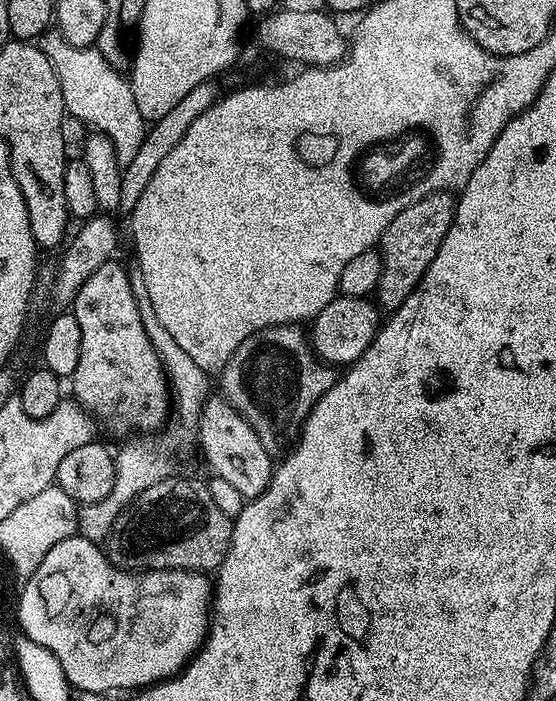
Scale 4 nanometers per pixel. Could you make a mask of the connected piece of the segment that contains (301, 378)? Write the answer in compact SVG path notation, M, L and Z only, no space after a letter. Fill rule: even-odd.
M279 324L256 332L238 346L218 373L219 395L250 422L254 434L258 434L258 442L266 446L273 458L285 455L284 443L299 437L300 429L322 394L338 379L337 373L332 373L333 365L325 364L312 351L309 333L302 329L295 324Z

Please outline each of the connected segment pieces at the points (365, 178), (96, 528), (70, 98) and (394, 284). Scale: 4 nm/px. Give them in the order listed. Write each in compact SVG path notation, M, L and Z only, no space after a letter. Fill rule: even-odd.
M408 124L408 128L400 128L400 132L388 132L388 136L368 140L368 148L358 146L354 183L364 204L400 204L400 200L412 200L412 192L432 177L436 164L440 164L440 140L436 140L436 132L432 132L428 124ZM383 148L392 148L388 160L376 156L376 151Z
M163 431L138 432L129 435L127 440L114 454L115 466L114 486L111 494L95 504L85 504L79 509L78 532L90 541L103 543L112 529L120 512L136 500L138 494L158 482L171 479L177 473L178 454L182 448L182 440L178 436L164 436Z
M59 34L49 36L43 39L42 47L62 87L65 111L86 122L93 131L110 137L121 167L128 165L136 157L148 129L144 116L138 111L138 104L134 102L131 83L125 77L123 79L117 69L111 68L95 47L78 48Z
M451 191L431 192L420 200L413 200L410 206L396 215L390 226L386 226L378 245L381 270L374 293L381 309L400 308L402 302L410 298L418 282L422 282L422 274L426 274L430 262L434 262L438 246L442 246L442 238L446 238L446 230L450 230L450 222L456 213L456 201L457 197Z

